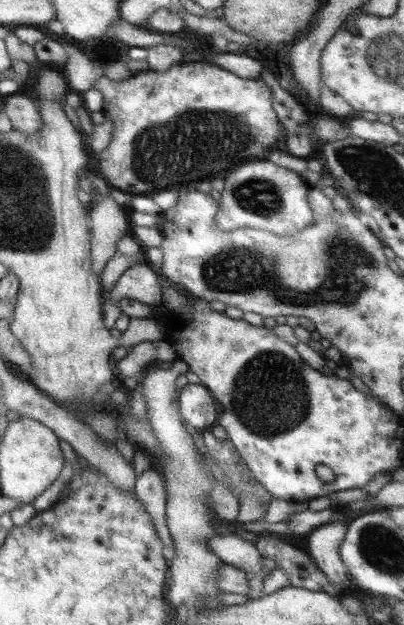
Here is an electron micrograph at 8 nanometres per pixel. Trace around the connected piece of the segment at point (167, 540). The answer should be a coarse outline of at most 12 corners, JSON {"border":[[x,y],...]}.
{"border":[[149,467],[135,480],[134,493],[164,542],[164,558],[174,558],[165,523],[165,489]]}

